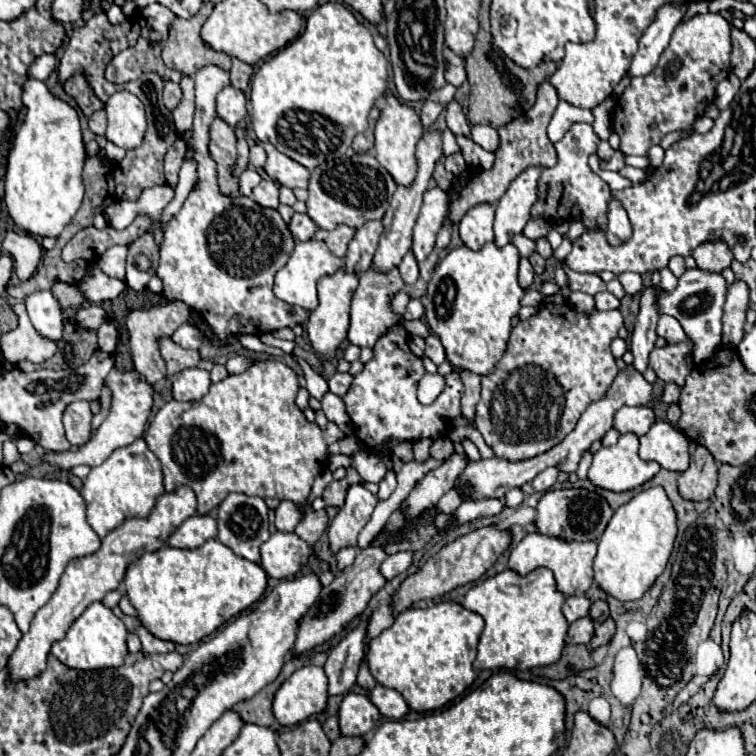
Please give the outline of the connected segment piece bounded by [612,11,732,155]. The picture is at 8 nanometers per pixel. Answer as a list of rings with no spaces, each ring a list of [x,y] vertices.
[[[708,11],[680,21],[654,71],[632,79],[616,103],[612,129],[620,135],[620,151],[626,155],[646,155],[666,133],[692,127],[714,101],[716,85],[730,73],[730,51],[730,23],[722,13]]]

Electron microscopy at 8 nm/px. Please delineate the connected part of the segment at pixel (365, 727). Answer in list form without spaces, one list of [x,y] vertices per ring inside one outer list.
[[[348,693],[344,701],[340,703],[340,731],[342,735],[360,735],[364,737],[374,723],[380,719],[378,707],[368,699],[368,695],[360,693]]]

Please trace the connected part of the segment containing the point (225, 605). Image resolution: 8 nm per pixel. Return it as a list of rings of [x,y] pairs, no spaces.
[[[208,539],[196,549],[166,545],[142,555],[128,567],[124,587],[138,611],[138,619],[152,635],[178,645],[190,645],[252,607],[266,591],[266,573],[260,565],[234,555],[218,539]]]

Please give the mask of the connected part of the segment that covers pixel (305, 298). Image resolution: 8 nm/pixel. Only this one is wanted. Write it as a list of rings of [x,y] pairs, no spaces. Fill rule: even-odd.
[[[310,239],[310,241],[304,241],[304,243],[296,243],[288,263],[276,273],[274,295],[278,299],[286,301],[286,303],[304,307],[306,311],[314,311],[318,307],[318,297],[316,297],[316,283],[318,283],[318,279],[324,277],[324,275],[334,275],[340,267],[344,267],[344,259],[332,255],[324,241]]]

